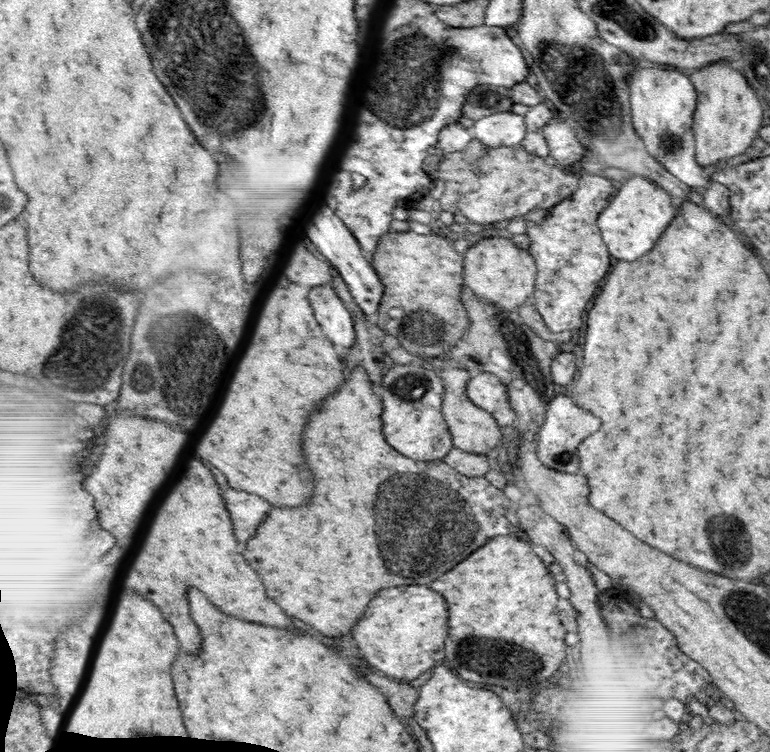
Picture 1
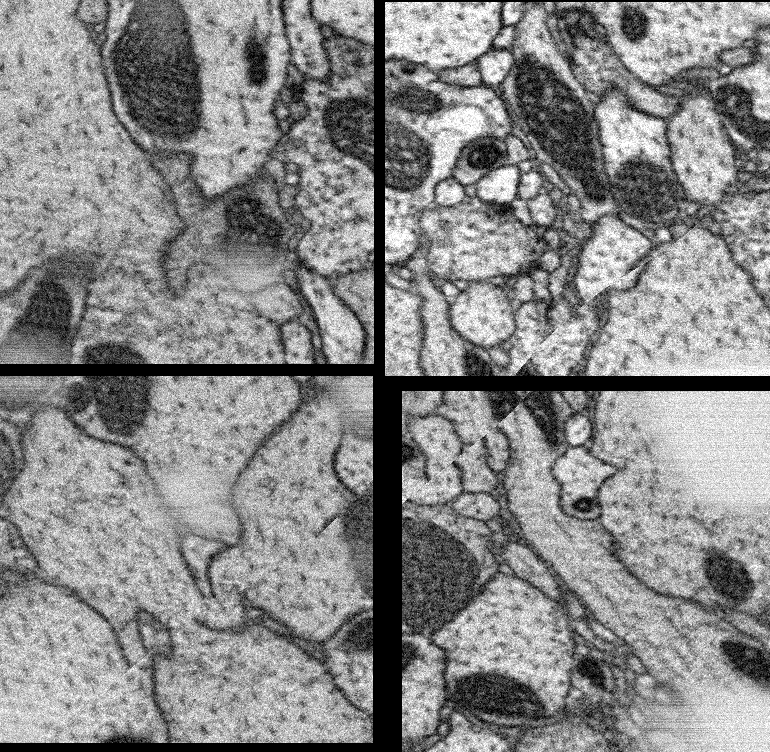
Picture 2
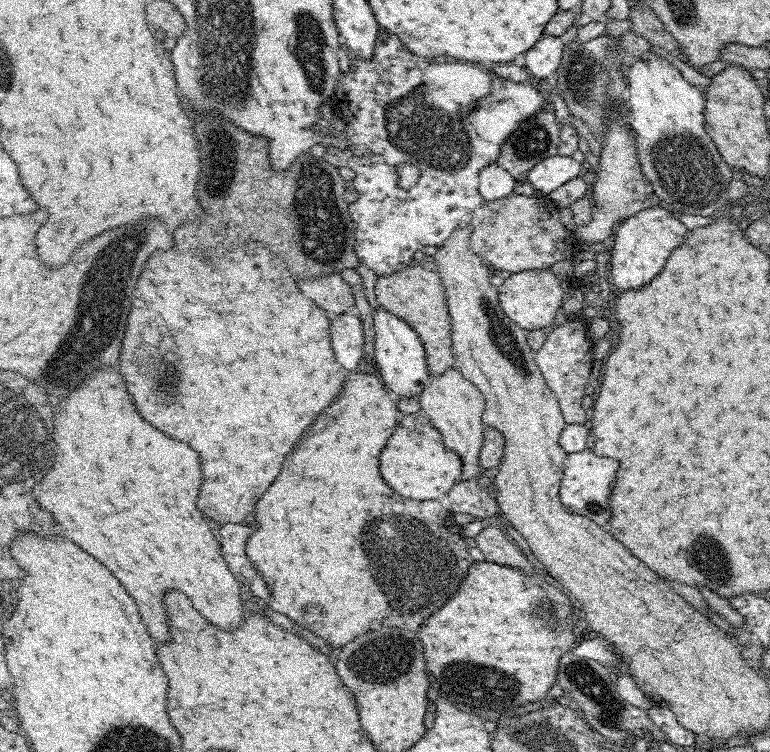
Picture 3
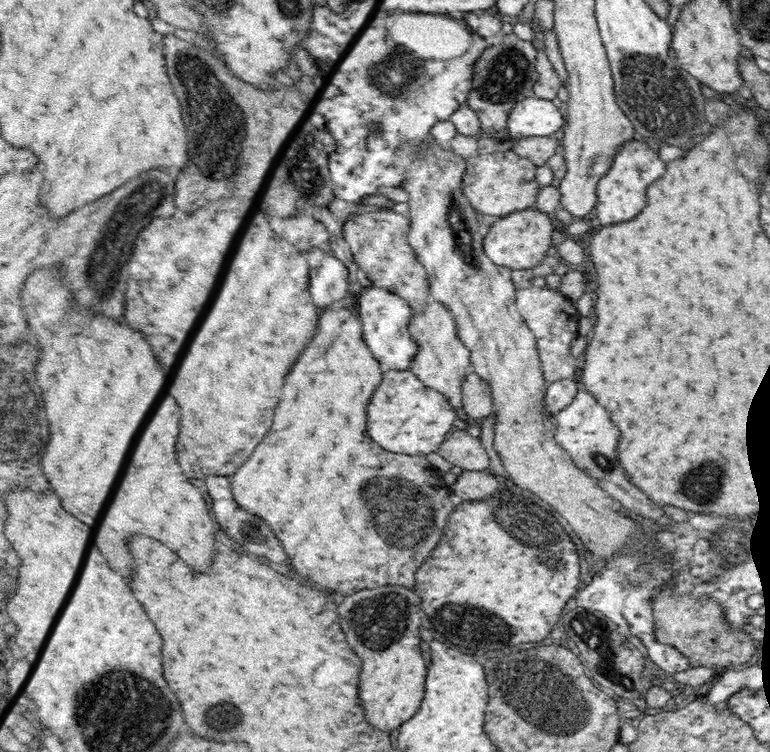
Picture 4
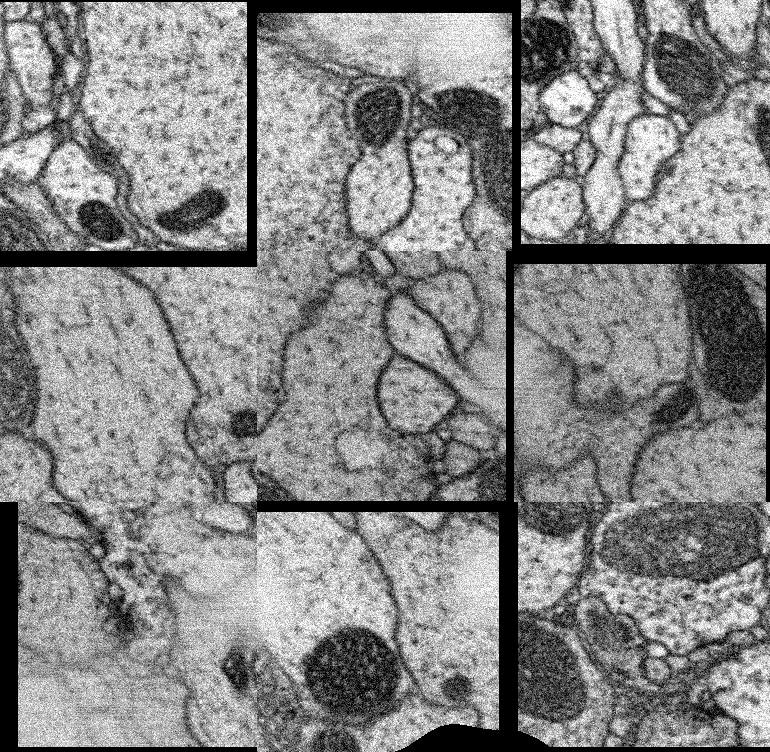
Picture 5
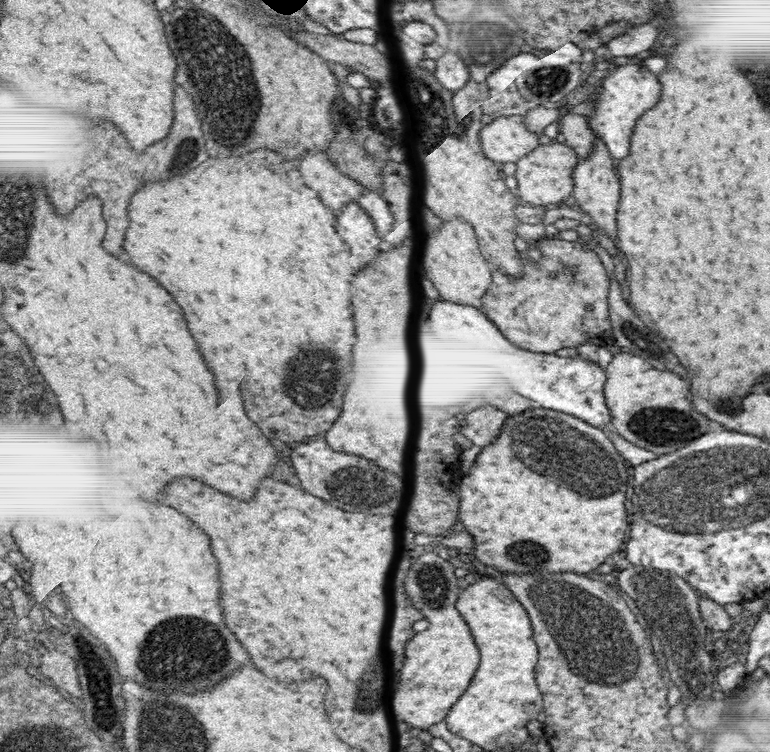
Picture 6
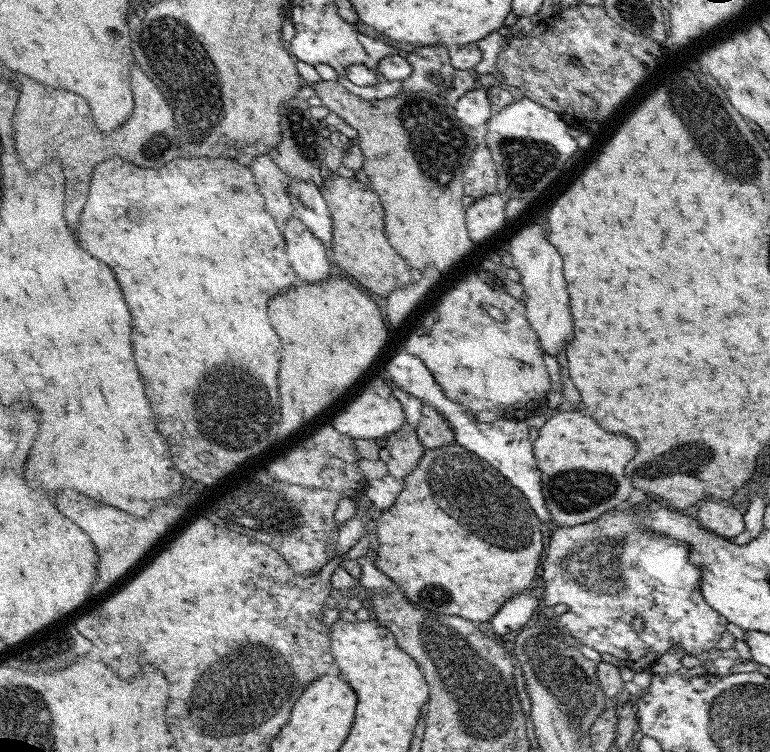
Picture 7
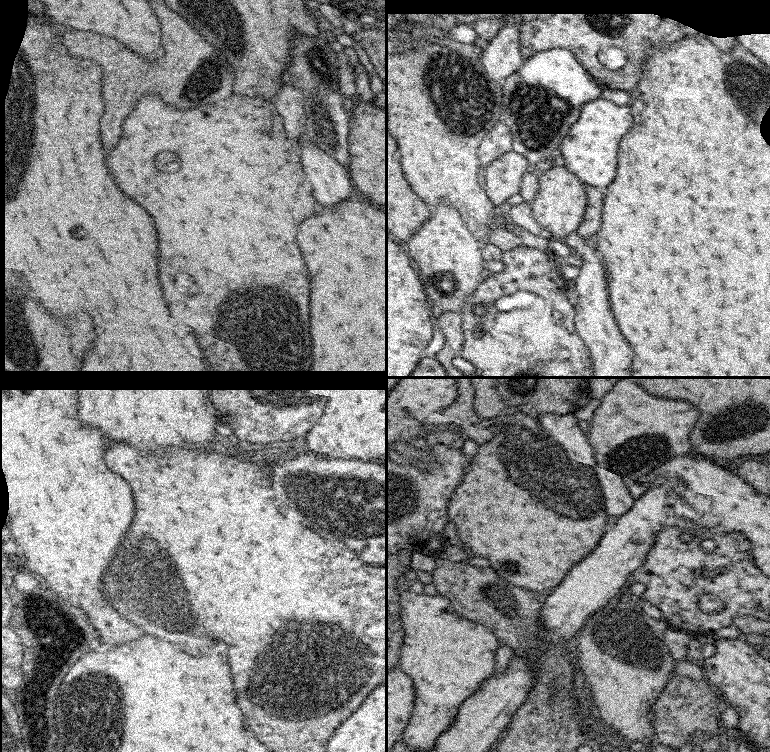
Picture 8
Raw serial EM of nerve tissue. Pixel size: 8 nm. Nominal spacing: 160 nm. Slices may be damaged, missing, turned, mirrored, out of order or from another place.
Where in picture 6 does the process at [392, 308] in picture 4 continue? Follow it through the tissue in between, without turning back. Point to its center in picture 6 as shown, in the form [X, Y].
[576, 386]

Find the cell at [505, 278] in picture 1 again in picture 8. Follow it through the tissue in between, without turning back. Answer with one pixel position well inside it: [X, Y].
[561, 206]

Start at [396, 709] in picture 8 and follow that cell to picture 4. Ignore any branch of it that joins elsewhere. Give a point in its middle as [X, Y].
[383, 623]

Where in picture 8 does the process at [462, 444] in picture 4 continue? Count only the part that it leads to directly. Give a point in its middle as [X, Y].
[489, 403]

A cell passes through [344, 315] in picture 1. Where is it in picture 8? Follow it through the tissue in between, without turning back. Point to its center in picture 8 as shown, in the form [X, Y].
[332, 183]

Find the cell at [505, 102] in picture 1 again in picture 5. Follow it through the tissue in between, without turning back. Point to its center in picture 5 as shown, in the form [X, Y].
[545, 46]

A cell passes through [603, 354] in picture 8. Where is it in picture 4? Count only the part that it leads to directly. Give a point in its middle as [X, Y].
[597, 128]

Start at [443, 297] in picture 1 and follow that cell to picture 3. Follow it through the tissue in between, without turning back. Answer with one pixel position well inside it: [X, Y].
[420, 296]

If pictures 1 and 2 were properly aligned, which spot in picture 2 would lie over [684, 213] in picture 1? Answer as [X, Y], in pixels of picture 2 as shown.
[684, 252]

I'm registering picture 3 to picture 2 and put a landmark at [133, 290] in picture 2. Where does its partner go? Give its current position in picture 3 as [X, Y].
[186, 288]

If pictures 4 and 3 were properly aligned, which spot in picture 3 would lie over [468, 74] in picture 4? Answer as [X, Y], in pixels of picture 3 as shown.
[495, 124]

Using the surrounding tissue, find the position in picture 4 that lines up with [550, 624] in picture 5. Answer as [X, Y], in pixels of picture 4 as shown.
[548, 645]

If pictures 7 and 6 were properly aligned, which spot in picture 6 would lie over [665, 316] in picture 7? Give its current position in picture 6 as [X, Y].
[730, 242]

